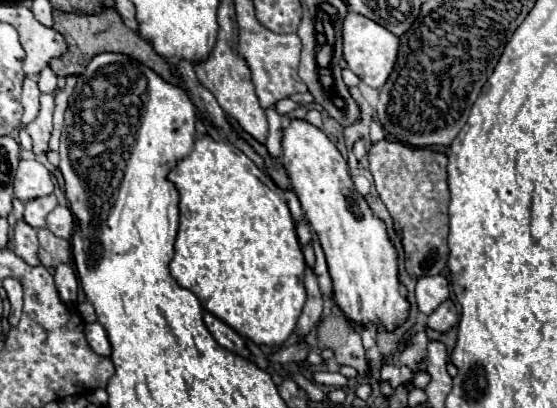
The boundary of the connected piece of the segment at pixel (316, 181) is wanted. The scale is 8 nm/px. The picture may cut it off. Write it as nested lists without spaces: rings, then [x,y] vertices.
[[[291,120],[287,128],[283,130],[283,164],[287,168],[287,174],[291,178],[293,192],[297,194],[305,218],[309,220],[311,228],[319,236],[319,242],[323,246],[329,274],[333,280],[333,300],[341,312],[355,324],[355,326],[373,326],[373,328],[385,328],[395,330],[403,326],[409,318],[409,300],[401,292],[399,282],[399,254],[393,244],[393,240],[387,234],[387,226],[383,220],[379,220],[373,210],[369,208],[367,200],[355,190],[355,184],[351,180],[349,168],[337,146],[313,124],[307,120]]]

